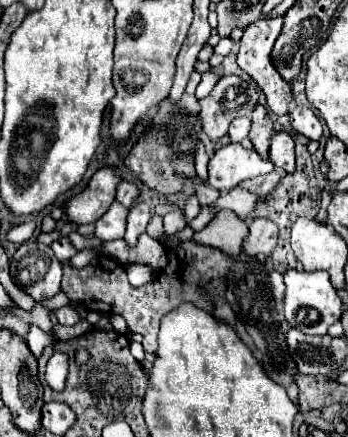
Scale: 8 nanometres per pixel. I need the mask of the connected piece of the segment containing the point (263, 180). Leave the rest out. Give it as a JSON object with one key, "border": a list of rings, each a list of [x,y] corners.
{"border":[[[276,172],[267,175],[259,175],[255,178],[247,179],[241,182],[240,186],[259,196],[259,198],[267,198],[277,184],[281,182],[281,176]]]}

